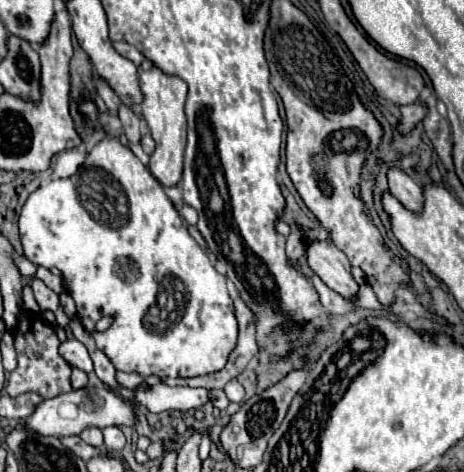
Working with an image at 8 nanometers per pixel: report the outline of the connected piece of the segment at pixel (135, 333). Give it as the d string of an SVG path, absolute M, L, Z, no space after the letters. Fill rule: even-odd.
M85 91L77 109L93 127L103 131L103 139L87 153L83 167L71 179L43 183L29 195L19 215L25 257L39 267L57 267L63 273L65 287L77 305L83 327L93 333L97 347L117 371L135 371L161 379L221 371L237 345L237 317L227 289L227 277L211 265L207 253L189 235L187 227L183 227L183 219L163 185L119 137L99 125L99 117L105 111L97 105L97 99ZM105 315L113 315L115 323L107 331L97 333L95 323Z

